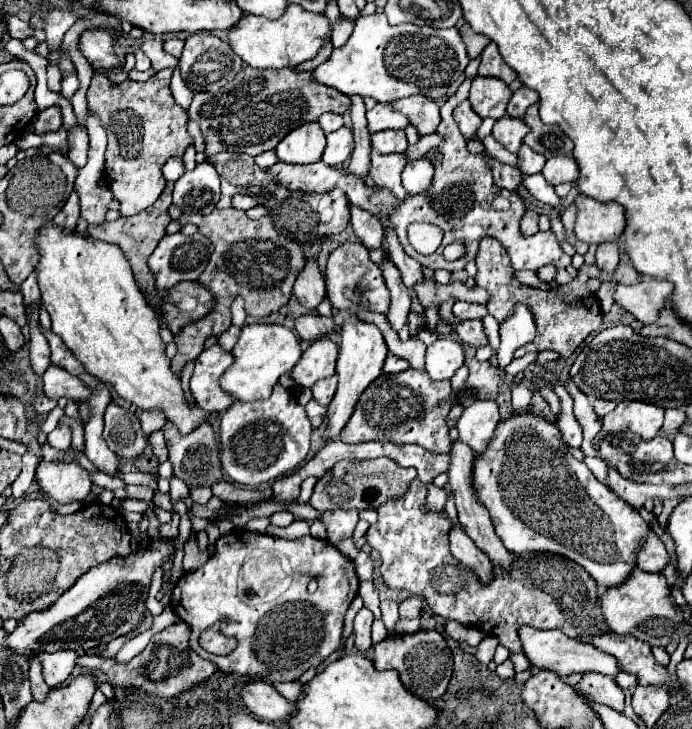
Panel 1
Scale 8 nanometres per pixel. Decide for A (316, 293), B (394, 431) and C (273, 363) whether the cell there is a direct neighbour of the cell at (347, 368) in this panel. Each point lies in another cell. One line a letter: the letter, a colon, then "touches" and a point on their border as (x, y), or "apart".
A: apart
B: touches (356, 404)
C: apart

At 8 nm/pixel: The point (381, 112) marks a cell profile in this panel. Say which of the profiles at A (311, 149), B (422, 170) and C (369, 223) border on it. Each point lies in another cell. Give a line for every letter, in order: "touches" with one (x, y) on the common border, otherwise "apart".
A: apart
B: apart
C: apart

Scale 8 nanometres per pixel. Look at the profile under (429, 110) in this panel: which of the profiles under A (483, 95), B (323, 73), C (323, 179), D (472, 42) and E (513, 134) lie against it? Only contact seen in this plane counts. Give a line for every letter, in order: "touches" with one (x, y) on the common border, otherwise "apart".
A: apart
B: touches (413, 95)
C: touches (440, 118)
D: apart
E: apart

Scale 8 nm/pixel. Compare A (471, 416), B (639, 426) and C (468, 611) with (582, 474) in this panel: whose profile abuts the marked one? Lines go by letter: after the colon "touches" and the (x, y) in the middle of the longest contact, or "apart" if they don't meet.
A: touches (490, 440)
B: apart
C: touches (568, 559)

